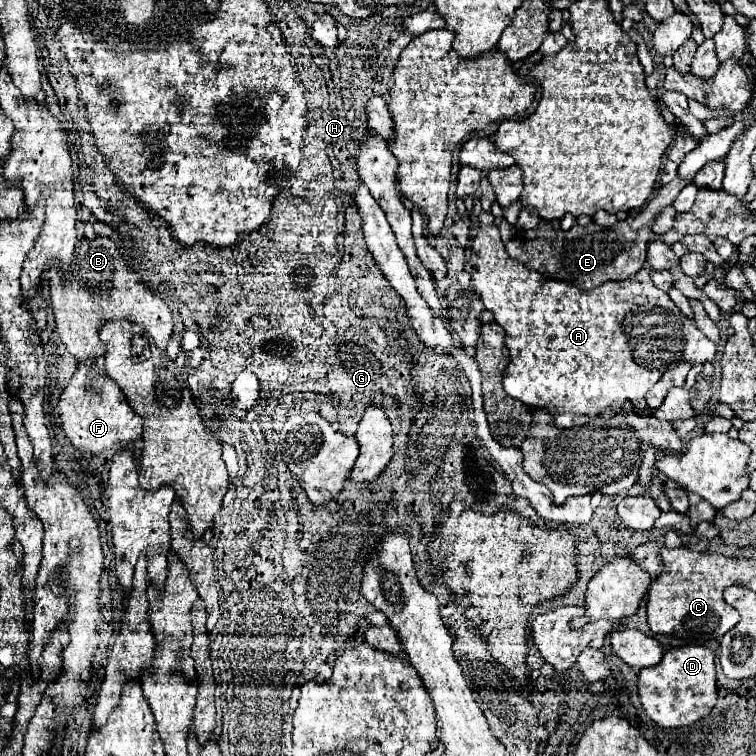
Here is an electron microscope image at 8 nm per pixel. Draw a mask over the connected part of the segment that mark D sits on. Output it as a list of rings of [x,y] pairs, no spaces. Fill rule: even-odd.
[[[707,646],[671,648],[657,666],[639,672],[639,698],[645,712],[663,728],[681,728],[699,722],[713,710],[717,700],[713,650]]]

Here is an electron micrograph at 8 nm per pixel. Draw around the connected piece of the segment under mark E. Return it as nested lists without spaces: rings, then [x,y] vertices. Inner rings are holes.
[[[677,176],[667,186],[663,186],[641,212],[637,212],[635,216],[629,216],[623,222],[617,222],[611,228],[605,228],[605,226],[591,222],[587,226],[575,224],[571,230],[565,232],[565,230],[561,230],[557,220],[555,222],[541,220],[535,230],[529,230],[529,232],[515,236],[513,240],[509,240],[505,244],[505,248],[513,258],[523,262],[525,266],[531,266],[533,270],[547,274],[555,280],[569,282],[581,290],[591,290],[607,280],[625,280],[645,266],[647,242],[653,236],[651,224],[655,220],[655,214],[661,208],[673,204],[675,196],[687,184],[691,184],[691,180]]]

